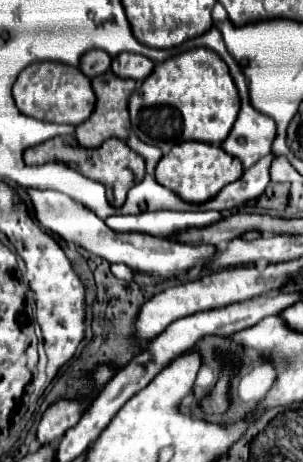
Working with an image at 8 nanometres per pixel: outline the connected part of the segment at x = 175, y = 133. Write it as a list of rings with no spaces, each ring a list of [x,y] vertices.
[[[195,48],[157,64],[141,88],[131,94],[129,114],[133,132],[167,154],[177,142],[185,140],[221,144],[239,114],[239,94],[227,64],[213,50]]]

